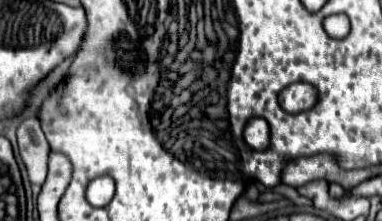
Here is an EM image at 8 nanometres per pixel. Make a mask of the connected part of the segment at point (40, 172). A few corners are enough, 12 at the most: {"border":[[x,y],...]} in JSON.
{"border":[[36,117],[18,125],[20,157],[42,185],[50,147]]}

